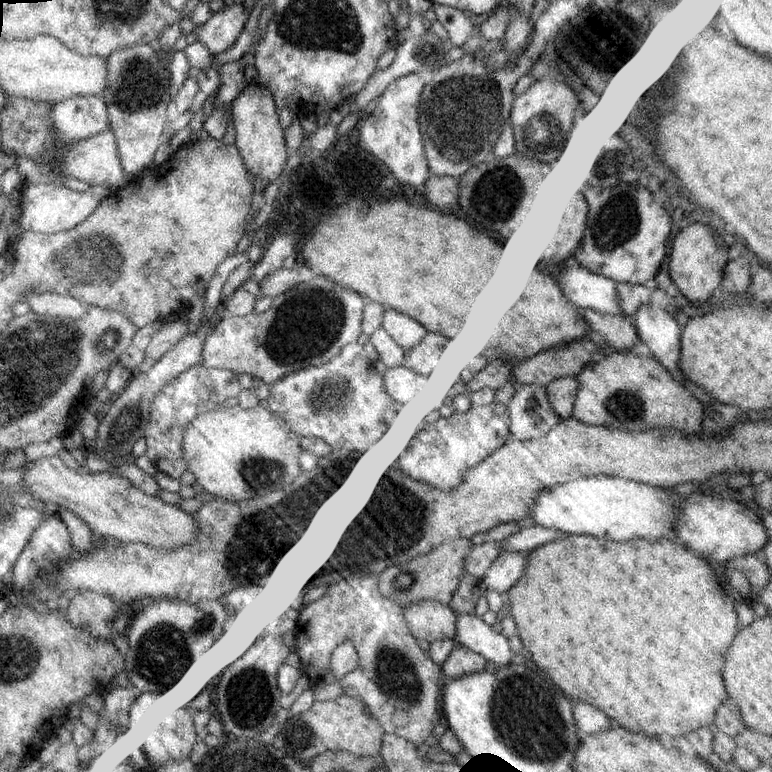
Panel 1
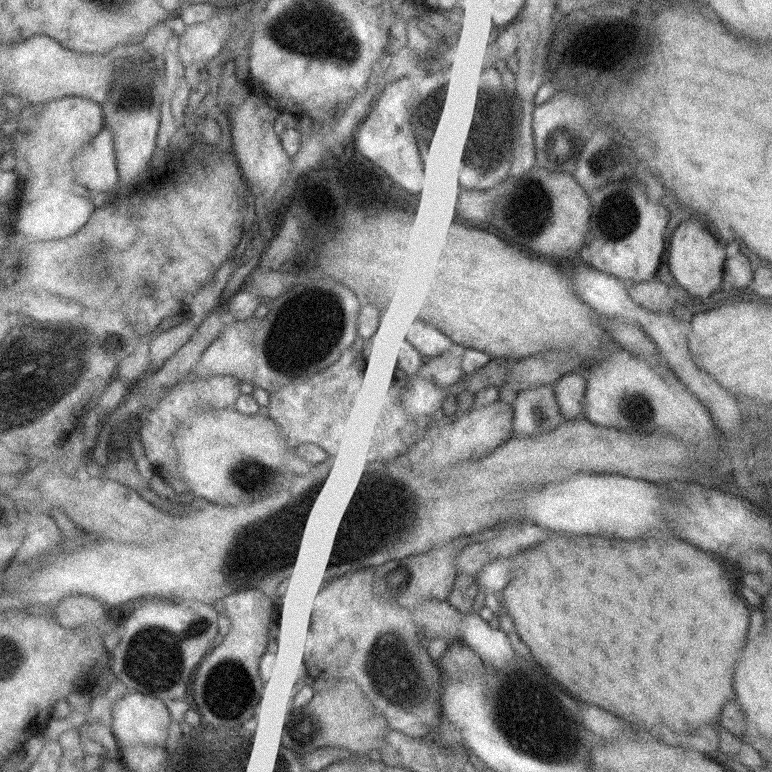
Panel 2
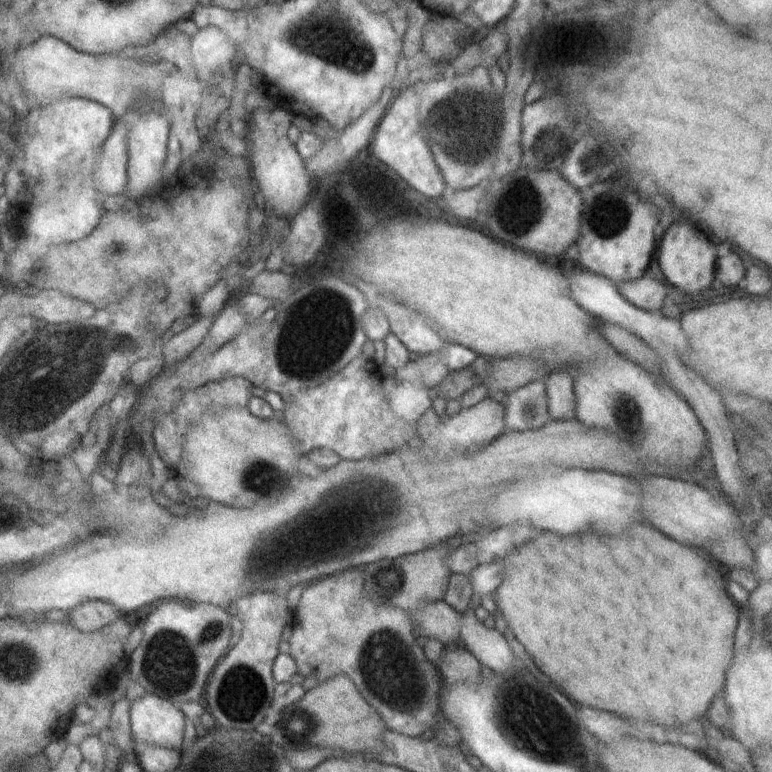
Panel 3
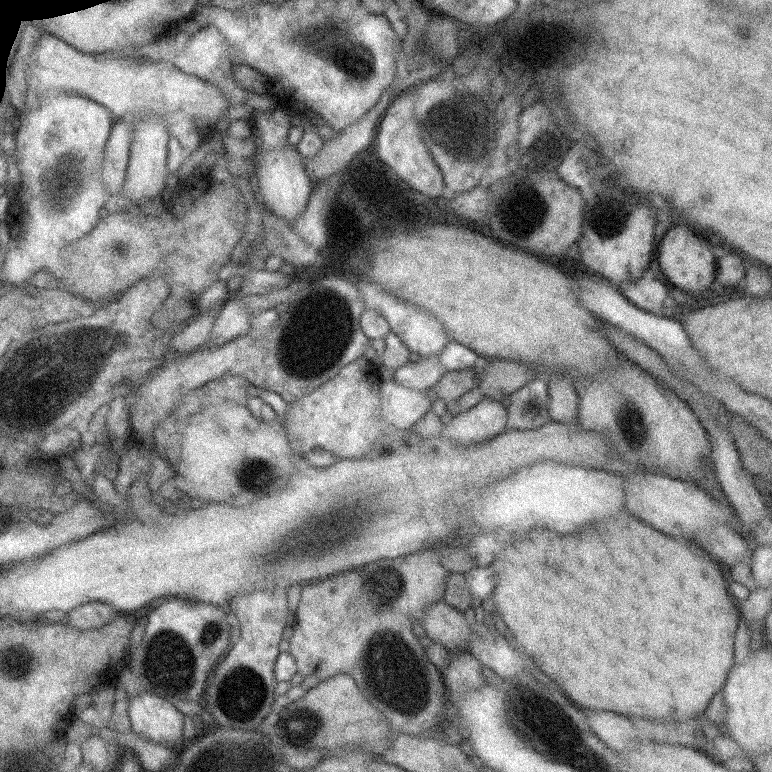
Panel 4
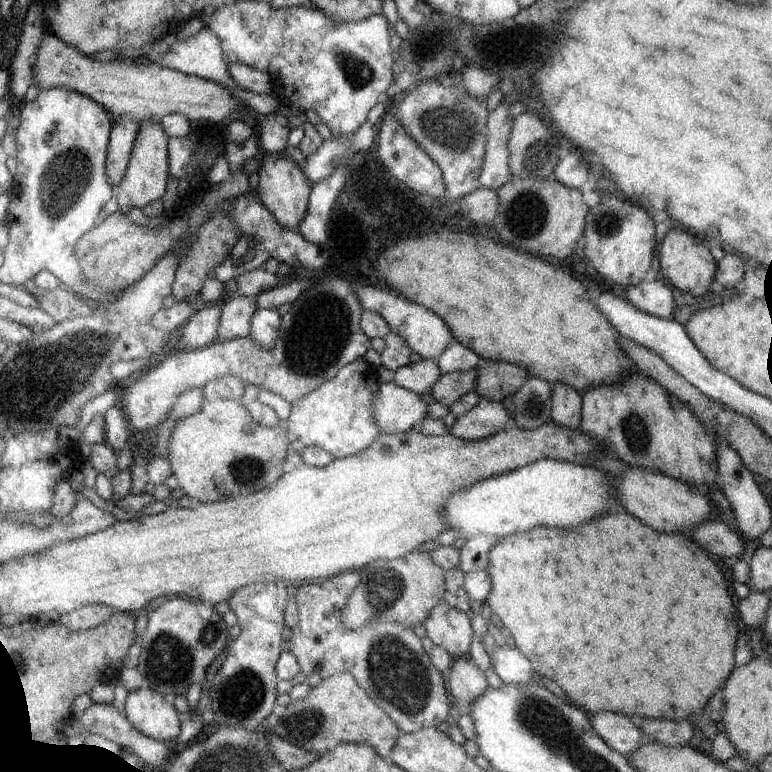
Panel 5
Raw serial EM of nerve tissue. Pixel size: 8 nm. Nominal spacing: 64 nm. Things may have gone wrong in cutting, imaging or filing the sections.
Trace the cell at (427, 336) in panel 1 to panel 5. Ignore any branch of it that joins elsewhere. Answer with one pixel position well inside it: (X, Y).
(420, 377)

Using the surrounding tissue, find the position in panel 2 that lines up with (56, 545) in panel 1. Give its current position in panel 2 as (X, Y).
(49, 548)

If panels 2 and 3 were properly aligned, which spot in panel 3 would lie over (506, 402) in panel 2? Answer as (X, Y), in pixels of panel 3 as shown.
(495, 400)

